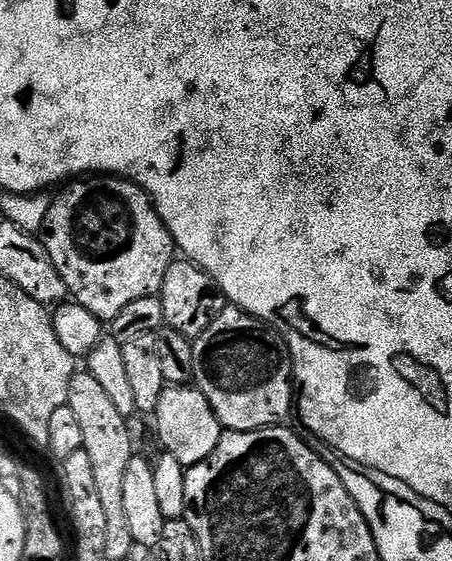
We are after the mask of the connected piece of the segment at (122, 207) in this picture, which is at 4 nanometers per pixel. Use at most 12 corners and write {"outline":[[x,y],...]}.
{"outline":[[69,181],[42,241],[68,293],[111,320],[159,295],[174,243],[148,193]]}

